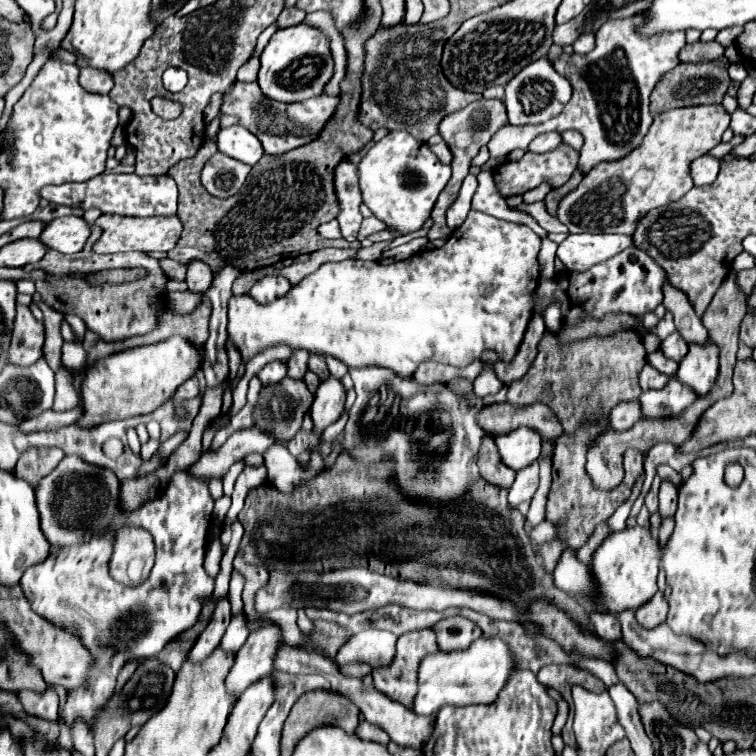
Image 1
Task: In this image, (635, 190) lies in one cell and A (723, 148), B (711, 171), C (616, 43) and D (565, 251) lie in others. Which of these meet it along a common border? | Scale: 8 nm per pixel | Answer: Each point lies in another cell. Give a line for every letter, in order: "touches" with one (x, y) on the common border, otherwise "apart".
A: touches (715, 146)
B: touches (691, 164)
C: touches (624, 155)
D: touches (601, 233)

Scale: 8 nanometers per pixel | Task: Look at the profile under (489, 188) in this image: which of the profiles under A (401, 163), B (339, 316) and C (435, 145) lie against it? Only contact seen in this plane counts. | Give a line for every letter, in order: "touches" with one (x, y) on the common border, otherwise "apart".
A: apart
B: touches (508, 220)
C: apart

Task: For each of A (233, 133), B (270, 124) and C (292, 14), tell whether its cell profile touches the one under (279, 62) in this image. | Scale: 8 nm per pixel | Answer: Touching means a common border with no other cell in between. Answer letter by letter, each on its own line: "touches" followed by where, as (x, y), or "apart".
A: apart
B: touches (280, 101)
C: touches (289, 26)

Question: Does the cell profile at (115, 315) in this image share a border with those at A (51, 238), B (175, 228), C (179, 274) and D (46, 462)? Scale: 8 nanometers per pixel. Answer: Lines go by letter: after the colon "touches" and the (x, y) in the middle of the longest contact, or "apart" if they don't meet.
A: touches (77, 252)
B: touches (111, 253)
C: touches (162, 270)
D: apart

